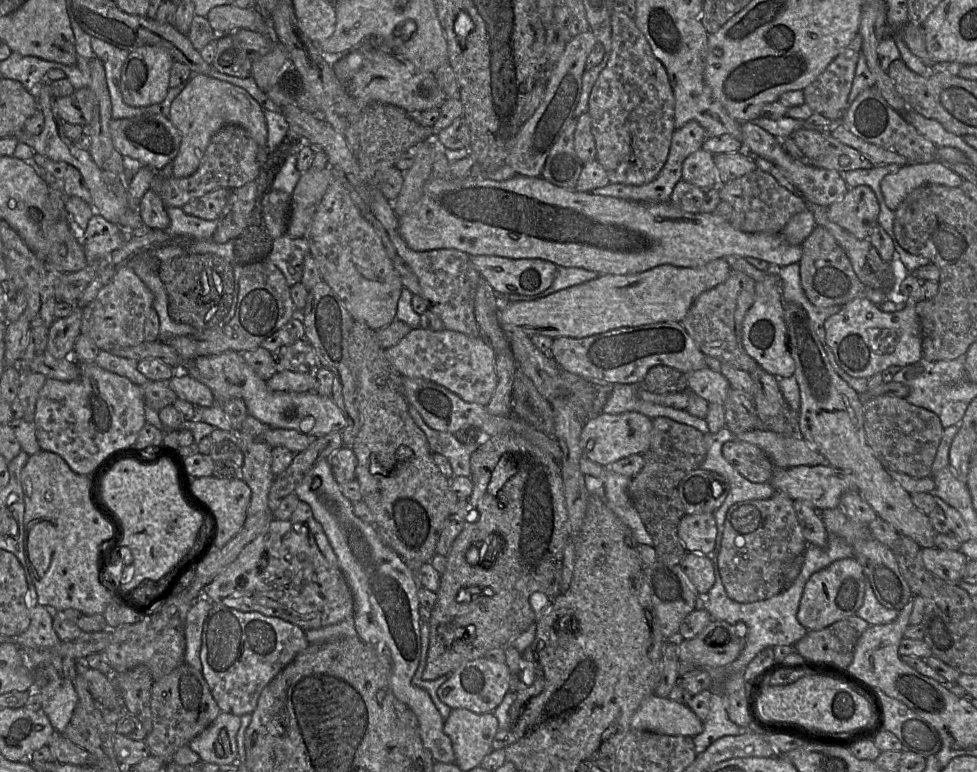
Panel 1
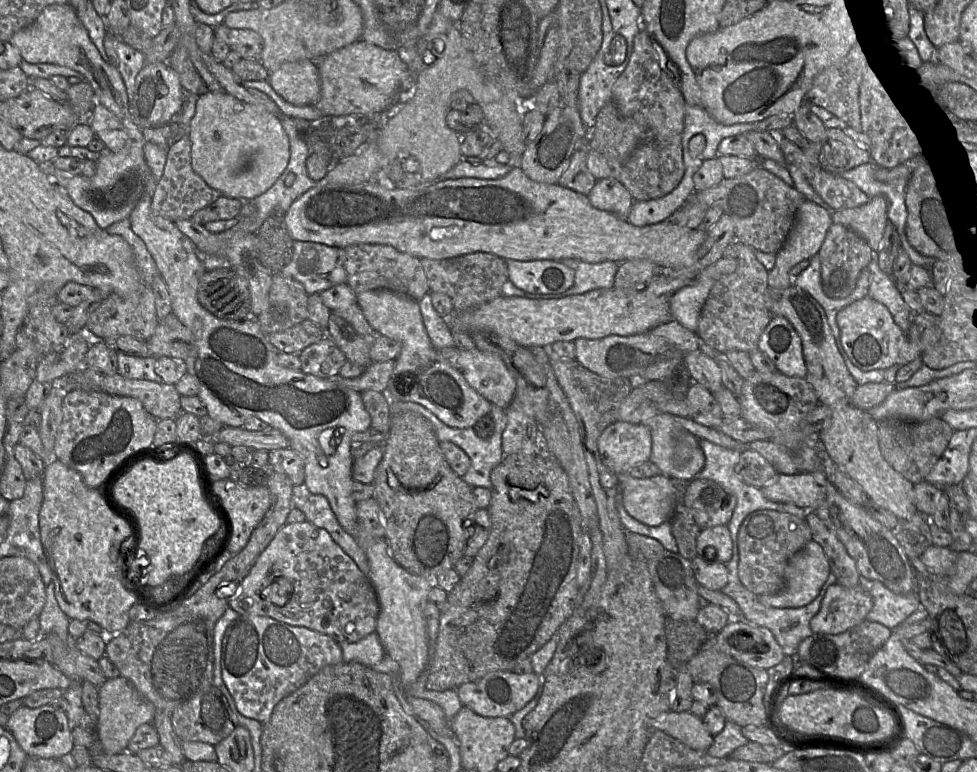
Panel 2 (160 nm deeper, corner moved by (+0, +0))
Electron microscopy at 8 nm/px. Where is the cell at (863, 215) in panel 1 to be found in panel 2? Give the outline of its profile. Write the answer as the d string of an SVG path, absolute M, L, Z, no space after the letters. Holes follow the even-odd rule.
M882 196L870 197L866 204L859 207L833 211L831 219L833 224L856 232L876 252L881 247L888 223L887 200Z

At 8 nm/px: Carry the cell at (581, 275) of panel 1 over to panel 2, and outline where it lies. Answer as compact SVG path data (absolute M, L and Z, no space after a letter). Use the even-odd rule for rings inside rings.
M577 259L552 260L559 262L575 273L573 285L557 296L567 297L584 294L596 289L610 289L614 287L615 275L618 270L618 263L613 261L603 261L600 263L587 263Z

